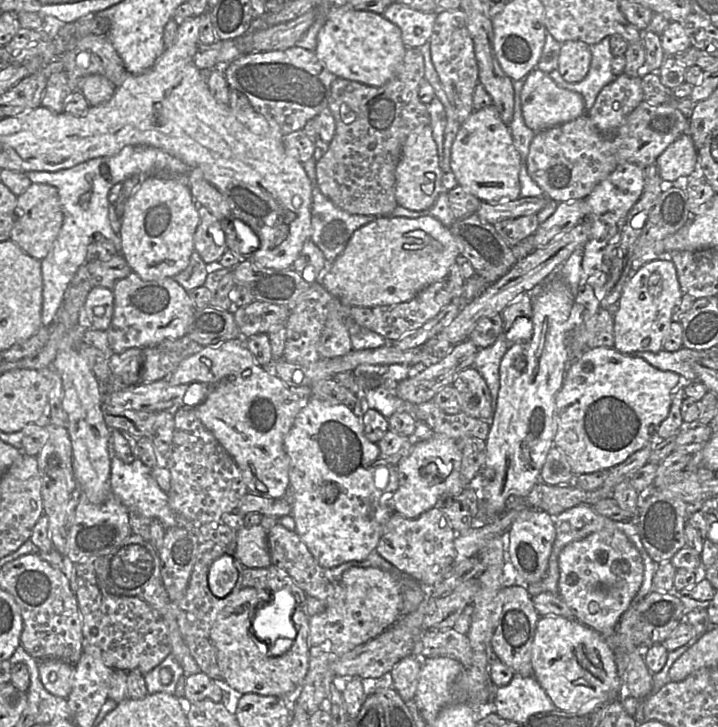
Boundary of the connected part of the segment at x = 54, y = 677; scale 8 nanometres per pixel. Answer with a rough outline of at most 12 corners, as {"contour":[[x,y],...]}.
{"contour":[[38,660],[44,688],[67,699],[74,666],[60,660]]}

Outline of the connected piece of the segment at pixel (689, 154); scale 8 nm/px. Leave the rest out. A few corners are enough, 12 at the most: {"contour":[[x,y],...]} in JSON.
{"contour":[[688,132],[657,159],[663,183],[698,170],[698,150]]}

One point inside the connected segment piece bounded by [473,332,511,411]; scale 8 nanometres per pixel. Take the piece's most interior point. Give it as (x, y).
(487, 362)

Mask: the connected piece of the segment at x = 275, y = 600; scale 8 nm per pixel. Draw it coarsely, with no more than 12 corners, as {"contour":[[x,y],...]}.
{"contour":[[289,589],[272,593],[255,613],[253,634],[276,647],[294,640],[296,600]]}

